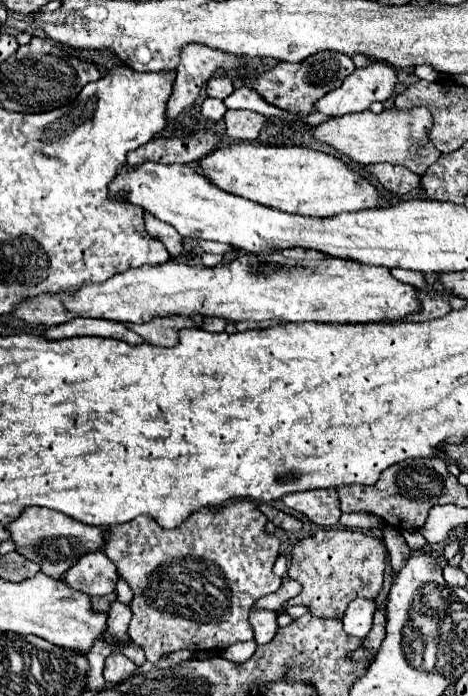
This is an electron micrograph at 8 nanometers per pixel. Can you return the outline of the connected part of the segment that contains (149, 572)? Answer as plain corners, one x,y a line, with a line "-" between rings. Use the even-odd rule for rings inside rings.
232,501
228,507
218,507
218,509
198,509
198,513
192,513
178,529
162,529
158,523
154,523
152,517
136,517
134,521
130,523
124,523
124,525
118,525
118,527
112,527
110,533
106,535
106,547
102,549
106,553
106,557
118,567
118,575
126,579
126,583
132,587
134,591
134,599
130,603
132,607
132,621
130,621
130,627
128,627
128,633
130,633
130,639
140,645
144,649
144,655
148,661
156,663
164,653
172,653
172,651
178,651
178,649
188,649
188,651
224,651
226,647
230,647
232,643
236,641
250,641
254,631
252,631
252,625
248,621
248,613
250,613
250,607
264,595
268,593
274,593
278,591
282,579
278,575
272,573
272,567
274,567
274,561
278,557
278,547
280,547
280,539
274,537
274,535
268,535
264,531
264,525
266,525
266,517
264,513
254,505
254,501

